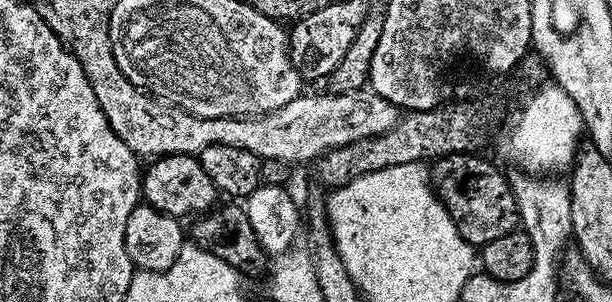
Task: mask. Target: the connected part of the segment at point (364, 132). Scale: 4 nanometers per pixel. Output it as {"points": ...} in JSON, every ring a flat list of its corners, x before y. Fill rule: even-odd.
{"points":[[115,57,113,60,82,60,80,66,92,86,96,90,96,98,112,126,112,130,124,142,124,146,132,149,139,158,157,158,172,154,188,154,189,156,203,152,208,146,240,146,240,150,248,150,260,159,280,158,291,166,298,166,305,160,317,161,324,152,333,148,347,146,357,139,382,135,392,130,400,119,400,110,392,102,380,98,369,87,354,92,335,92,328,96,297,96,288,106,270,112,267,116,221,116,220,118,200,118,183,108,175,108,161,99,147,94,127,73,123,65]]}

